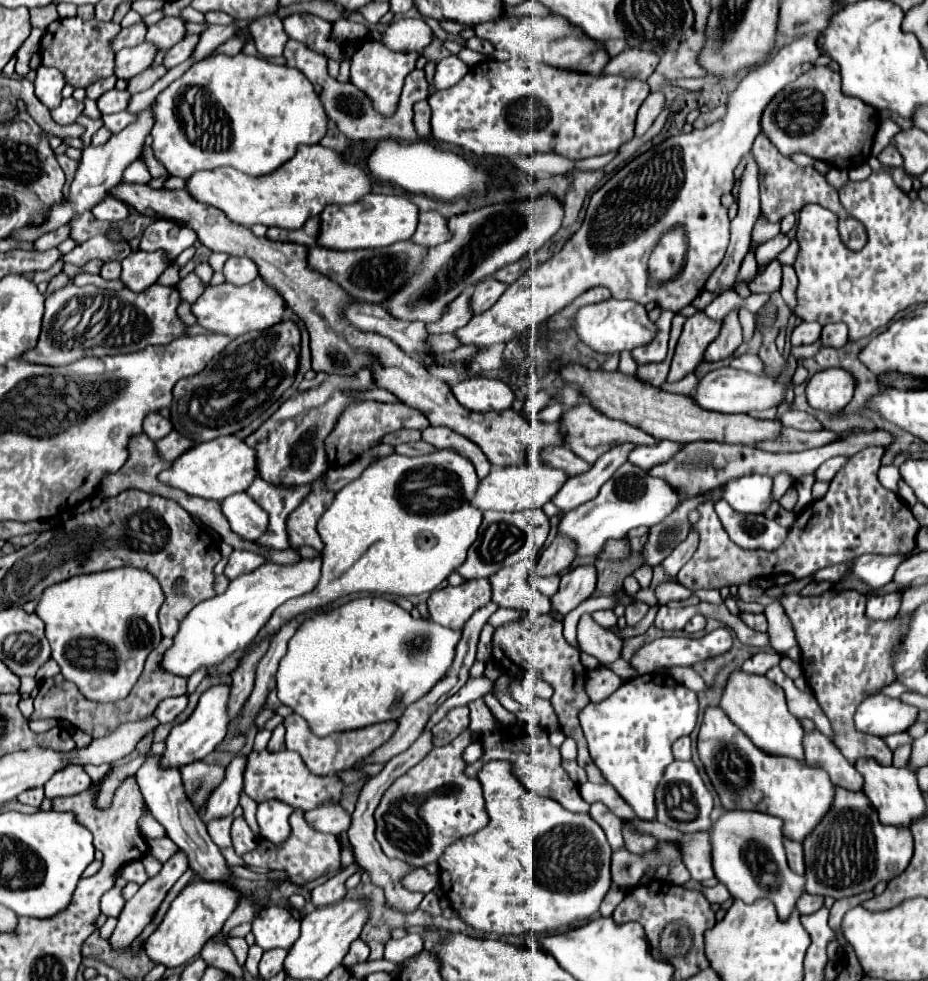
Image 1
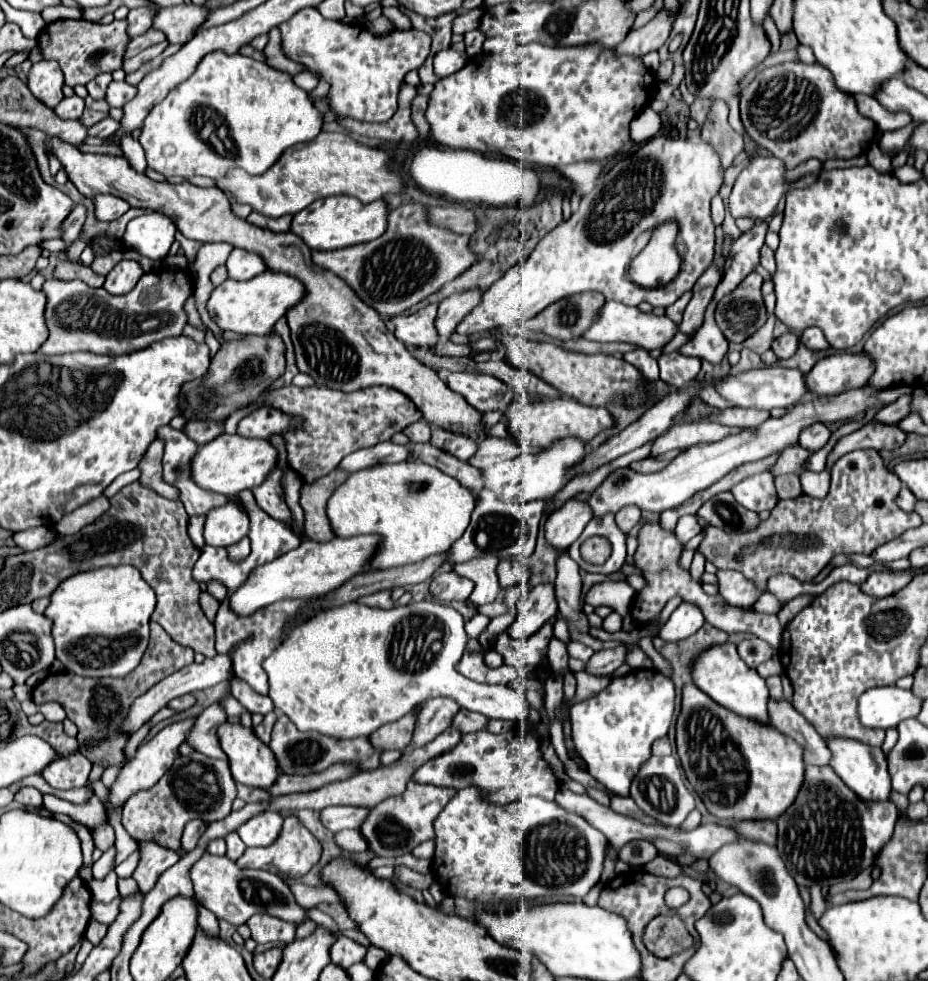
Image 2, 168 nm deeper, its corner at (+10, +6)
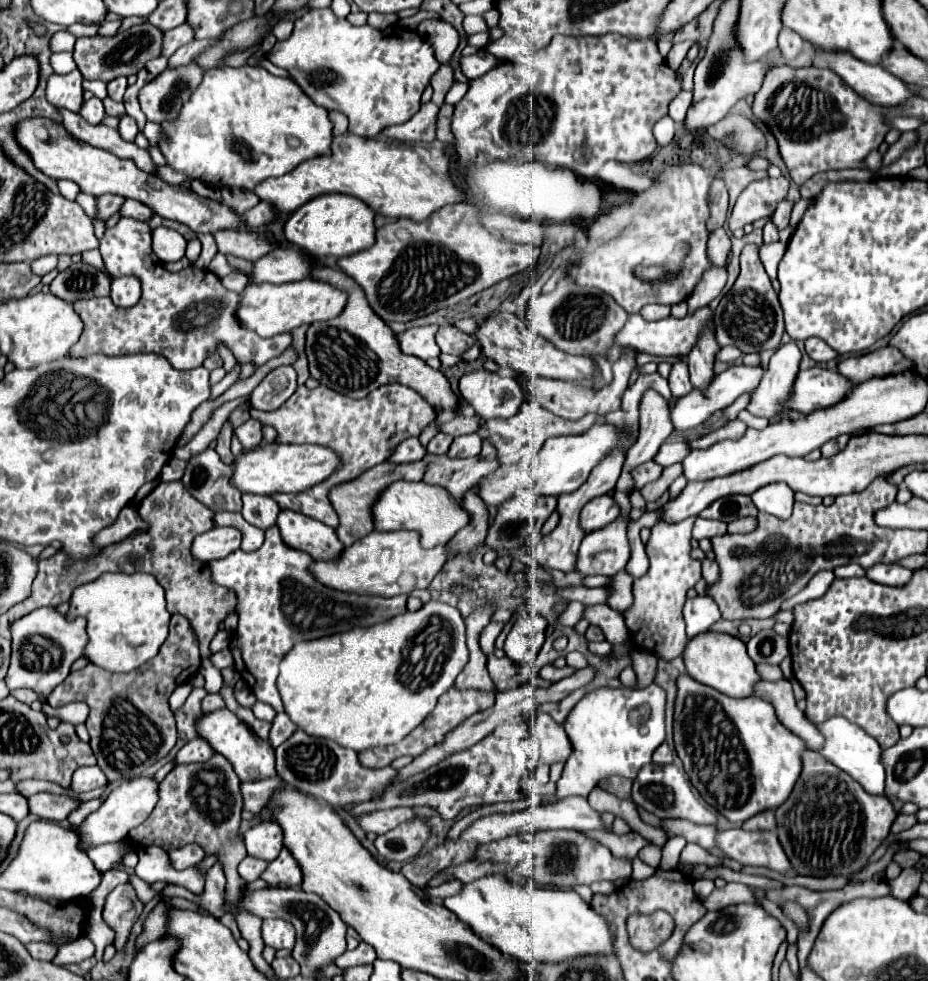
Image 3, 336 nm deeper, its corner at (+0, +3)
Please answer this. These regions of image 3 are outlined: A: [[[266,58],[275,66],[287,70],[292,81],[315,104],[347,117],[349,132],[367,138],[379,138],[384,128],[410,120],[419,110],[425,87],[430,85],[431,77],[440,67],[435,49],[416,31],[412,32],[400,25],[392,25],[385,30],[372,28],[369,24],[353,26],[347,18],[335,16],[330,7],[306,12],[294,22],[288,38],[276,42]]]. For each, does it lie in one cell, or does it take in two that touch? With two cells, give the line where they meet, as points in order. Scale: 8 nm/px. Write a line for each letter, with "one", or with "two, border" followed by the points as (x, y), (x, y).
A: one

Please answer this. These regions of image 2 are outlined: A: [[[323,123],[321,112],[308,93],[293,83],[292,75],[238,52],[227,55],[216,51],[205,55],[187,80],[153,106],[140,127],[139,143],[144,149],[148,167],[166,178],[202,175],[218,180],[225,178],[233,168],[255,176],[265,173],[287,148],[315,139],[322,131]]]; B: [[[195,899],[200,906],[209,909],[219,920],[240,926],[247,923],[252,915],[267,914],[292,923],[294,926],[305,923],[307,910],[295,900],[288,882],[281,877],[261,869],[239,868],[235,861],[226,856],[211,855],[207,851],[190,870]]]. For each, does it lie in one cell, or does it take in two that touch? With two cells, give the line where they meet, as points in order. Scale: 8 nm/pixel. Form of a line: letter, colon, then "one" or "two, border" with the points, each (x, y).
A: one
B: one

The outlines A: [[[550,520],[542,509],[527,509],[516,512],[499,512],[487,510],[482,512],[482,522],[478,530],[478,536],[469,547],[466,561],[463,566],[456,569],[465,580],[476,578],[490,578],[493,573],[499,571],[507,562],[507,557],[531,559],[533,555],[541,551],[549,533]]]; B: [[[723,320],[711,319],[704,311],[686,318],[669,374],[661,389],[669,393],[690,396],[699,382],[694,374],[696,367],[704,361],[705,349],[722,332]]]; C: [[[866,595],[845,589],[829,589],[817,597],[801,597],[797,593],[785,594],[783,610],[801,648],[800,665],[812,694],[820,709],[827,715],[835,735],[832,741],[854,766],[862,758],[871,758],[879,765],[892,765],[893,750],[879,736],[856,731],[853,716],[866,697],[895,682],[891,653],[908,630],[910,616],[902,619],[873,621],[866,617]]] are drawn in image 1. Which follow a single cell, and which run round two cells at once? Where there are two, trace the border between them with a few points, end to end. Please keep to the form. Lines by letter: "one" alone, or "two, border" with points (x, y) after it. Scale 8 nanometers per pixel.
A: one
B: two, border (693, 372), (687, 373), (676, 381), (666, 381)
C: one

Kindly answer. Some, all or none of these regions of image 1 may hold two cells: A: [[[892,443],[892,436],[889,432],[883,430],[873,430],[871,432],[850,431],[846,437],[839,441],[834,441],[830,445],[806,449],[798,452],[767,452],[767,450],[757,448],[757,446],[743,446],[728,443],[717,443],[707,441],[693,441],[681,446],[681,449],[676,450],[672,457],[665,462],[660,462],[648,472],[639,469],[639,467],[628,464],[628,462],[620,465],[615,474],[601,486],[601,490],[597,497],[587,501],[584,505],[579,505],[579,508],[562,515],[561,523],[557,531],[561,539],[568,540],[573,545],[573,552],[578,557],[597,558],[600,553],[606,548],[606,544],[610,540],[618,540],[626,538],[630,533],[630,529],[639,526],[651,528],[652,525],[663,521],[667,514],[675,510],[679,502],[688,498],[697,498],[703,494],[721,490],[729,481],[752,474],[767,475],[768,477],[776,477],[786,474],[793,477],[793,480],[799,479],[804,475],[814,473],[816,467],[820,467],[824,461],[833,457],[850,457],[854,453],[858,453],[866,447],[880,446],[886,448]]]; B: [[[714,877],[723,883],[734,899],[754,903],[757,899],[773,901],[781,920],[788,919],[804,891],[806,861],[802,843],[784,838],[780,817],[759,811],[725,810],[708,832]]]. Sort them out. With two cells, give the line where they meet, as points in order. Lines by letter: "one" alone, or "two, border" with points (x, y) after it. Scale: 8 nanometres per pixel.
A: two, border (647, 472), (661, 478), (682, 499)
B: two, border (784, 838), (783, 846), (787, 864), (796, 874), (803, 876)

